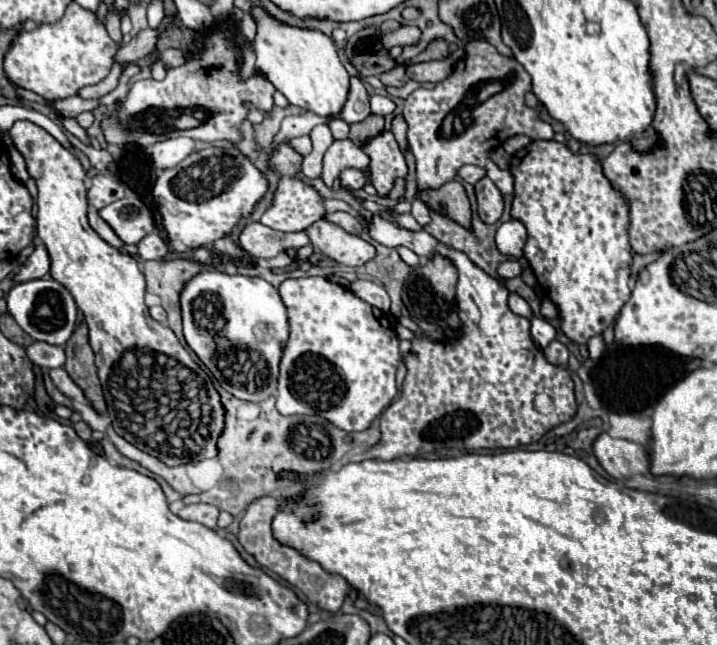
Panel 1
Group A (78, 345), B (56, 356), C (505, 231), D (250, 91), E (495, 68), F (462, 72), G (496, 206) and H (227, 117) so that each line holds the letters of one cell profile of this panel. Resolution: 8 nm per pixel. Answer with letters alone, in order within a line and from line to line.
A
B
C
D H
E F
G

